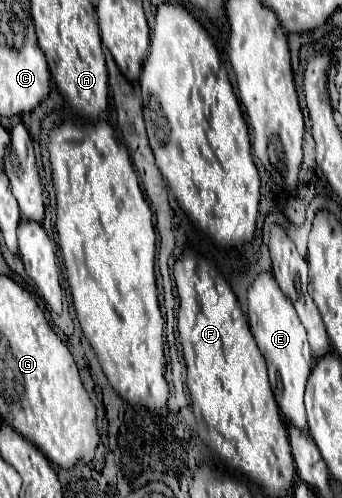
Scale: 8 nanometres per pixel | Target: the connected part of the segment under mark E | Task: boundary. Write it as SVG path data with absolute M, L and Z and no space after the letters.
M261 273L251 289L249 289L249 305L247 305L247 317L251 333L257 341L257 347L267 363L269 383L275 393L275 401L279 405L281 415L285 421L301 431L307 431L307 417L303 407L303 391L307 383L307 375L313 369L313 357L307 343L305 327L299 323L299 317L295 315L295 309L291 307L291 301L279 291L279 285L275 283L275 277L271 273Z

